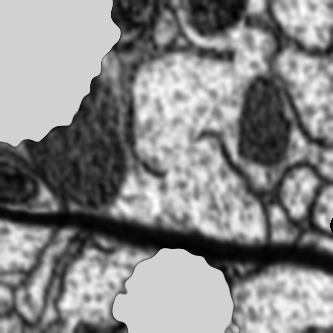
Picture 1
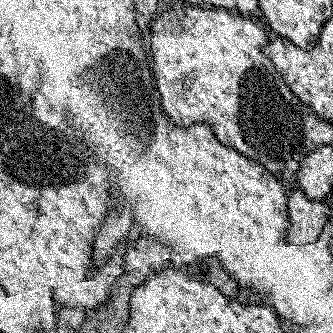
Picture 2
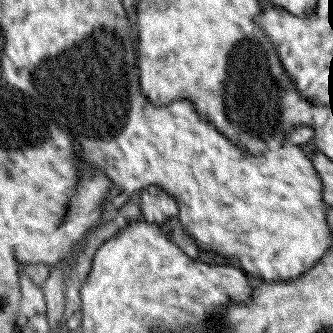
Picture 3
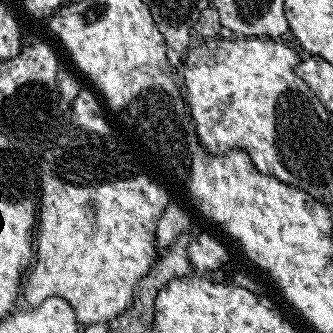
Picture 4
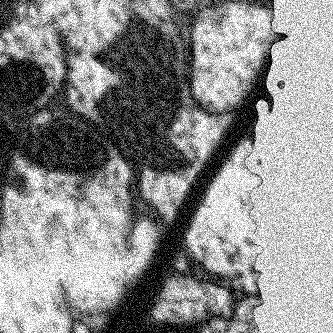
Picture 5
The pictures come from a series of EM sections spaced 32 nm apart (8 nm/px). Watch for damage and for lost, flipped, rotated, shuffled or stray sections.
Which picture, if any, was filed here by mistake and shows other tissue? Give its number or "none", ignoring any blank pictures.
none

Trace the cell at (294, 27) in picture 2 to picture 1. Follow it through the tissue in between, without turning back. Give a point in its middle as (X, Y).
(308, 7)

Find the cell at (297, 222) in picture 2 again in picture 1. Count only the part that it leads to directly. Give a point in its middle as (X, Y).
(282, 235)

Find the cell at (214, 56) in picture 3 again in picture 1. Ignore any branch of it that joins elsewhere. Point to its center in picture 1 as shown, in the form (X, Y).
(198, 111)

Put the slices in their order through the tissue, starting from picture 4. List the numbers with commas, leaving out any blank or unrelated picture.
4, 2, 3, 5, 1

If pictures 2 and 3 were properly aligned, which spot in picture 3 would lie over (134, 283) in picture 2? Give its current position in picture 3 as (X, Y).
(105, 237)

